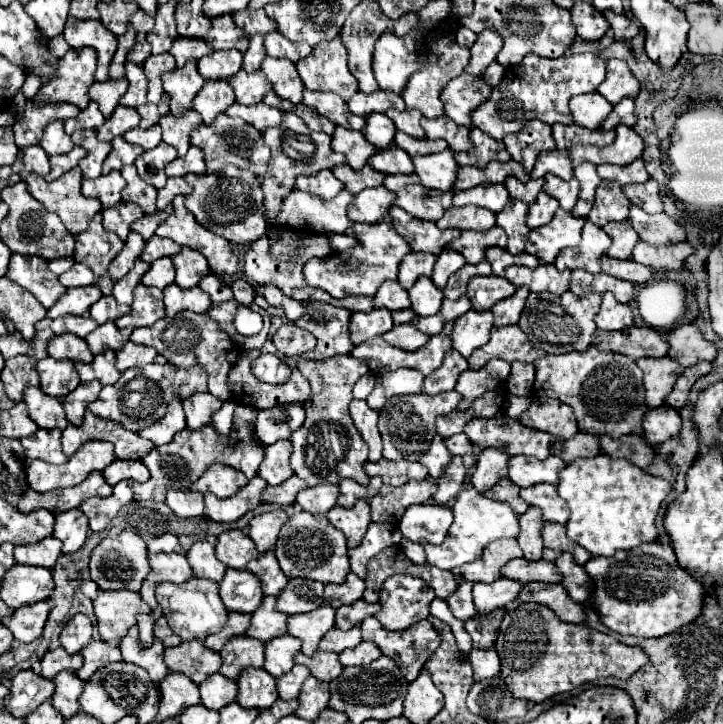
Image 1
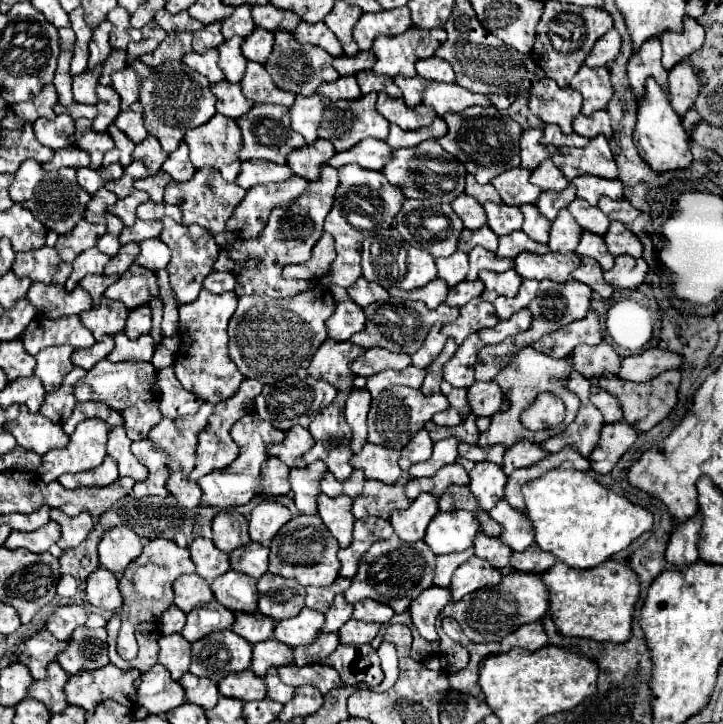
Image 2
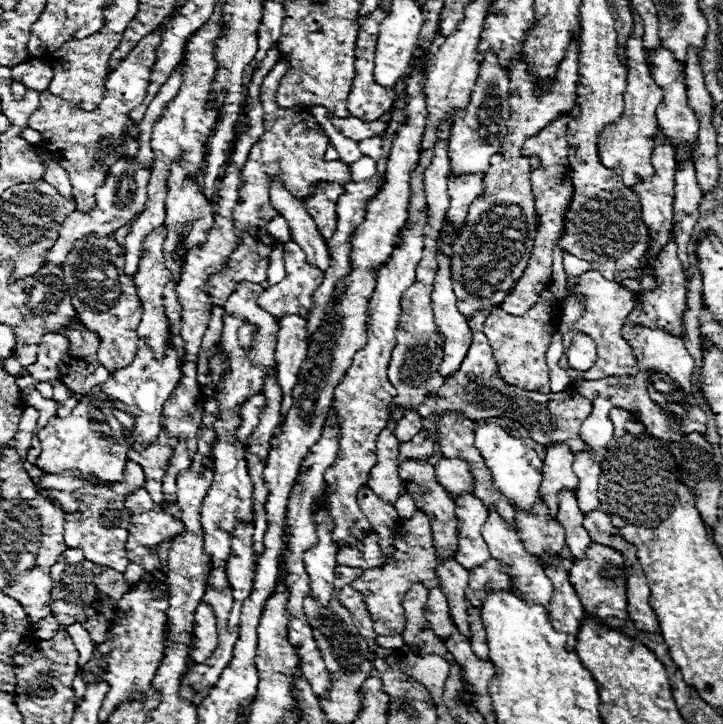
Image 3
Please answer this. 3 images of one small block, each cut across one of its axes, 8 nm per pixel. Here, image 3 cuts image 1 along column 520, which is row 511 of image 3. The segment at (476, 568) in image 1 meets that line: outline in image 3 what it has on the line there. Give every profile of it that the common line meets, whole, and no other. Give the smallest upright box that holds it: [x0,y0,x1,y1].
[540,442,578,516]

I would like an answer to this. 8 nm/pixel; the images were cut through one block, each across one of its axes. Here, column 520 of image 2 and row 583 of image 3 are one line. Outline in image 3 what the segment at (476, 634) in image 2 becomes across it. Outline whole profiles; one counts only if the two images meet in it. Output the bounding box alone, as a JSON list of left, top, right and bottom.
[570,542,628,628]

